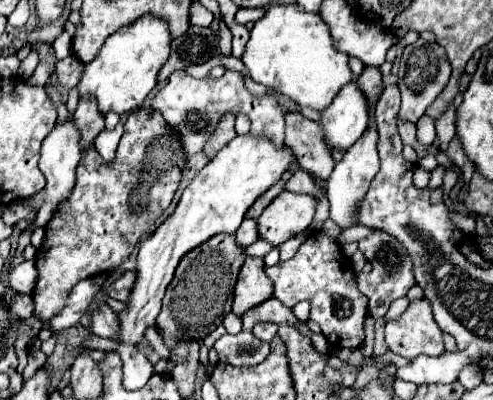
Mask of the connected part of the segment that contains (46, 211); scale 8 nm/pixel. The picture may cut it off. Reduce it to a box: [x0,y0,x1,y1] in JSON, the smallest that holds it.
[34,122,80,226]

